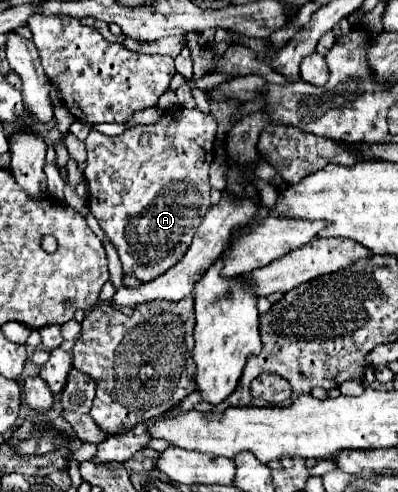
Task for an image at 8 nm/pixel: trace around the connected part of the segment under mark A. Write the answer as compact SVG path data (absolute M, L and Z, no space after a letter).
M184 106L168 108L156 124L138 124L118 136L106 136L92 130L84 140L88 152L88 166L84 170L88 182L88 208L118 250L126 276L134 276L142 282L154 280L164 274L164 270L176 266L190 248L192 236L210 208L208 168L214 160L214 140L214 116Z

